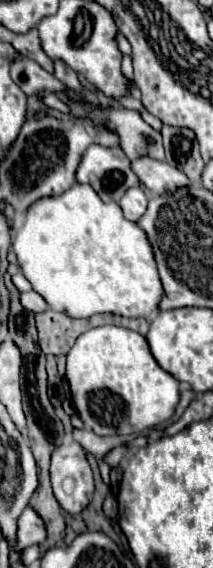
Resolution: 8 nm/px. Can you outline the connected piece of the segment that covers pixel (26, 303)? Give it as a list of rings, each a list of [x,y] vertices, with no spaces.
[[[24,292],[20,294],[20,304],[28,310],[28,312],[44,312],[48,308],[48,304],[42,300],[42,296],[38,296],[36,292]]]

